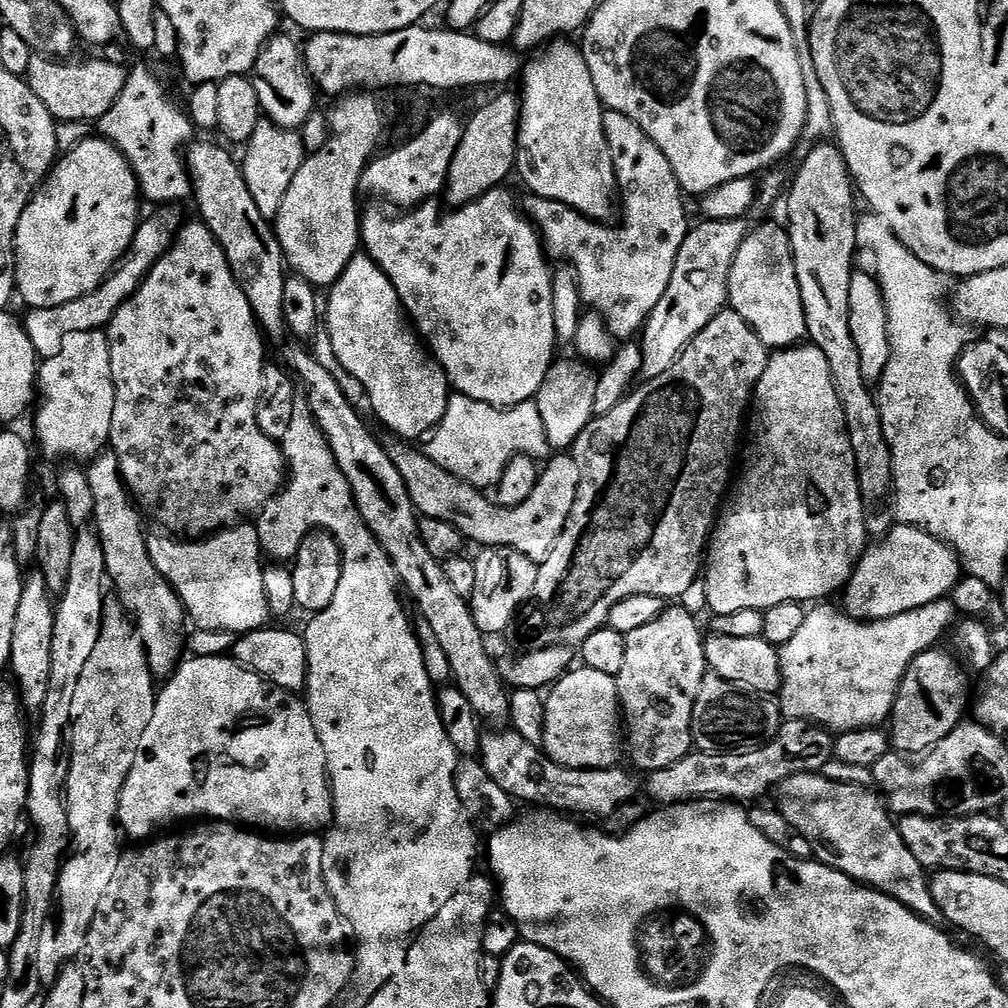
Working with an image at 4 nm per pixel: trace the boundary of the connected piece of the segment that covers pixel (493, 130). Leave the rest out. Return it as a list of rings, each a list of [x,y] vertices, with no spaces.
[[[508,90],[493,100],[488,100],[476,113],[467,117],[462,134],[462,143],[458,145],[458,154],[454,154],[454,162],[450,162],[450,174],[446,185],[446,197],[452,203],[453,209],[462,208],[465,204],[472,204],[478,198],[482,198],[490,190],[501,187],[508,175],[513,175],[516,167],[516,143],[520,133],[520,101]]]

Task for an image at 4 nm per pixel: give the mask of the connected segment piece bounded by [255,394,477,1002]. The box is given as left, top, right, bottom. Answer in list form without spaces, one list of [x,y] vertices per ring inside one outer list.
[[[297,394],[294,398],[294,418],[290,418],[290,427],[286,429],[286,438],[282,441],[282,447],[290,475],[279,494],[272,497],[269,504],[259,512],[258,519],[255,521],[256,532],[260,536],[259,545],[261,549],[267,555],[269,552],[270,555],[277,556],[275,558],[277,561],[288,562],[295,557],[303,540],[309,536],[310,532],[323,530],[328,532],[336,541],[343,560],[341,580],[337,584],[337,589],[333,592],[333,602],[309,619],[312,621],[309,622],[308,629],[303,629],[302,635],[308,651],[308,683],[306,685],[308,713],[314,722],[314,730],[318,730],[318,738],[324,747],[326,762],[328,763],[328,779],[332,781],[334,819],[323,837],[324,877],[326,878],[326,886],[330,890],[341,916],[350,925],[350,932],[355,943],[356,940],[360,943],[358,946],[355,945],[354,948],[356,953],[354,989],[356,988],[357,994],[361,996],[361,1001],[367,1002],[374,994],[378,994],[378,990],[382,990],[382,986],[386,986],[386,982],[390,982],[390,978],[394,978],[394,974],[400,972],[400,968],[404,964],[404,957],[408,955],[410,947],[408,939],[415,937],[420,929],[426,927],[434,918],[434,914],[438,914],[438,910],[442,910],[442,906],[446,906],[446,902],[450,902],[450,898],[454,898],[454,894],[458,894],[458,890],[462,890],[462,886],[466,886],[468,879],[477,871],[476,828],[472,825],[467,810],[464,809],[467,808],[465,801],[460,798],[458,753],[450,742],[450,738],[446,734],[446,726],[440,717],[438,692],[430,680],[430,675],[426,672],[426,666],[423,664],[423,650],[419,638],[416,636],[413,621],[408,621],[408,612],[404,609],[403,602],[400,601],[402,592],[398,587],[396,576],[393,575],[392,564],[388,560],[382,545],[376,540],[374,534],[367,528],[366,522],[360,516],[347,479],[339,466],[336,465],[334,454],[327,444],[323,430],[316,424],[311,410],[308,408],[307,398],[303,394]]]

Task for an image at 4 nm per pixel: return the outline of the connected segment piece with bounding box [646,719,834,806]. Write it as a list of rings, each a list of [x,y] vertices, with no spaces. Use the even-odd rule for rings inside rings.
[[[785,719],[780,726],[780,734],[772,739],[770,744],[762,746],[761,748],[754,748],[750,752],[702,752],[699,750],[693,750],[688,753],[686,758],[682,758],[670,766],[666,770],[658,770],[657,772],[651,773],[646,780],[646,792],[649,792],[654,799],[657,800],[657,805],[660,806],[671,806],[673,804],[687,804],[689,800],[727,800],[729,802],[745,802],[744,800],[756,800],[759,796],[764,796],[768,791],[775,789],[783,780],[788,780],[790,777],[796,774],[802,774],[803,772],[820,772],[821,770],[827,769],[828,765],[832,763],[834,759],[834,736],[829,729],[822,728],[819,726],[813,726],[807,720],[790,720]]]

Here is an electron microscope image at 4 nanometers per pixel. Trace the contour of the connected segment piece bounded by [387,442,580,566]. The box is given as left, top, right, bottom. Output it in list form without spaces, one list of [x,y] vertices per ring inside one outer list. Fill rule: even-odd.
[[[404,442],[396,443],[400,444],[389,443],[387,452],[393,460],[394,466],[398,468],[398,473],[402,474],[406,490],[409,491],[413,505],[421,517],[429,516],[430,518],[438,518],[442,522],[450,522],[450,526],[454,526],[462,533],[465,541],[472,543],[473,540],[476,544],[484,544],[480,546],[483,546],[485,549],[513,548],[522,554],[526,554],[526,558],[533,560],[537,566],[543,564],[552,547],[558,542],[558,538],[570,518],[570,510],[574,510],[574,498],[578,498],[580,471],[578,470],[578,462],[575,455],[553,455],[547,461],[549,464],[543,465],[540,481],[534,486],[534,494],[530,494],[530,498],[526,498],[526,502],[522,502],[522,506],[502,508],[499,504],[489,499],[489,497],[488,501],[484,497],[487,495],[483,491],[476,489],[473,484],[467,484],[465,480],[459,480],[456,476],[449,474],[445,468],[438,466],[438,462],[434,462],[431,456],[425,454],[421,449],[420,453],[416,446],[409,446]]]

